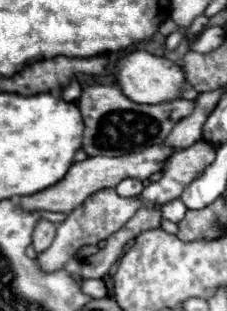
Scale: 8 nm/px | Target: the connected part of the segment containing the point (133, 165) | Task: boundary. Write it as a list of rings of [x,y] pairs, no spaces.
[[[158,145],[158,147],[146,147],[146,151],[120,155],[120,157],[88,157],[80,163],[72,163],[66,177],[62,181],[58,181],[56,185],[48,187],[44,191],[38,191],[34,195],[22,197],[22,209],[26,209],[26,211],[58,211],[58,213],[70,215],[90,195],[94,195],[102,189],[114,189],[122,179],[128,179],[128,177],[138,179],[138,181],[150,179],[154,173],[162,171],[162,167],[166,165],[166,159],[174,153],[178,153],[178,149],[174,149],[170,145]]]

